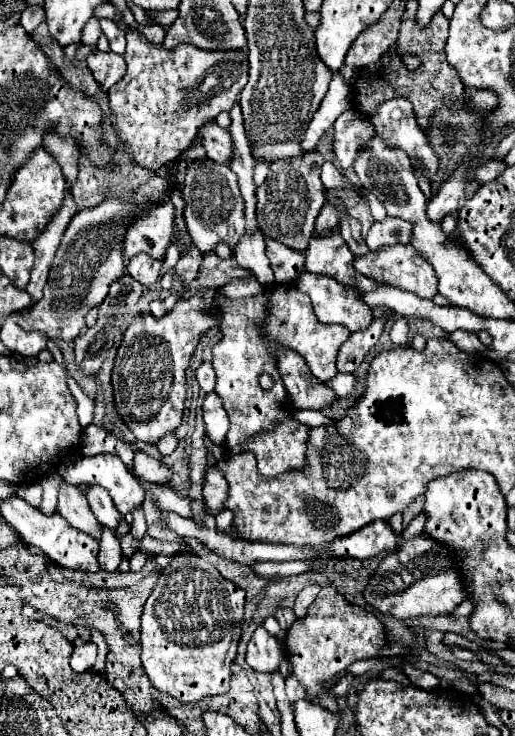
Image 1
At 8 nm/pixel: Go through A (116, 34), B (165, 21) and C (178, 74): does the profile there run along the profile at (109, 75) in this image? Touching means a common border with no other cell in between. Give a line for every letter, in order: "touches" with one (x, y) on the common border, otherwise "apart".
A: touches (117, 53)
B: apart
C: touches (122, 77)

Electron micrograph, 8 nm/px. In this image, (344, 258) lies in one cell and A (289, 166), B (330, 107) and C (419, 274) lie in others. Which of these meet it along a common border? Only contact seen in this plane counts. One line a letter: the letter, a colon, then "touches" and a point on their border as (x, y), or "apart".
A: touches (308, 244)
B: apart
C: touches (364, 274)

